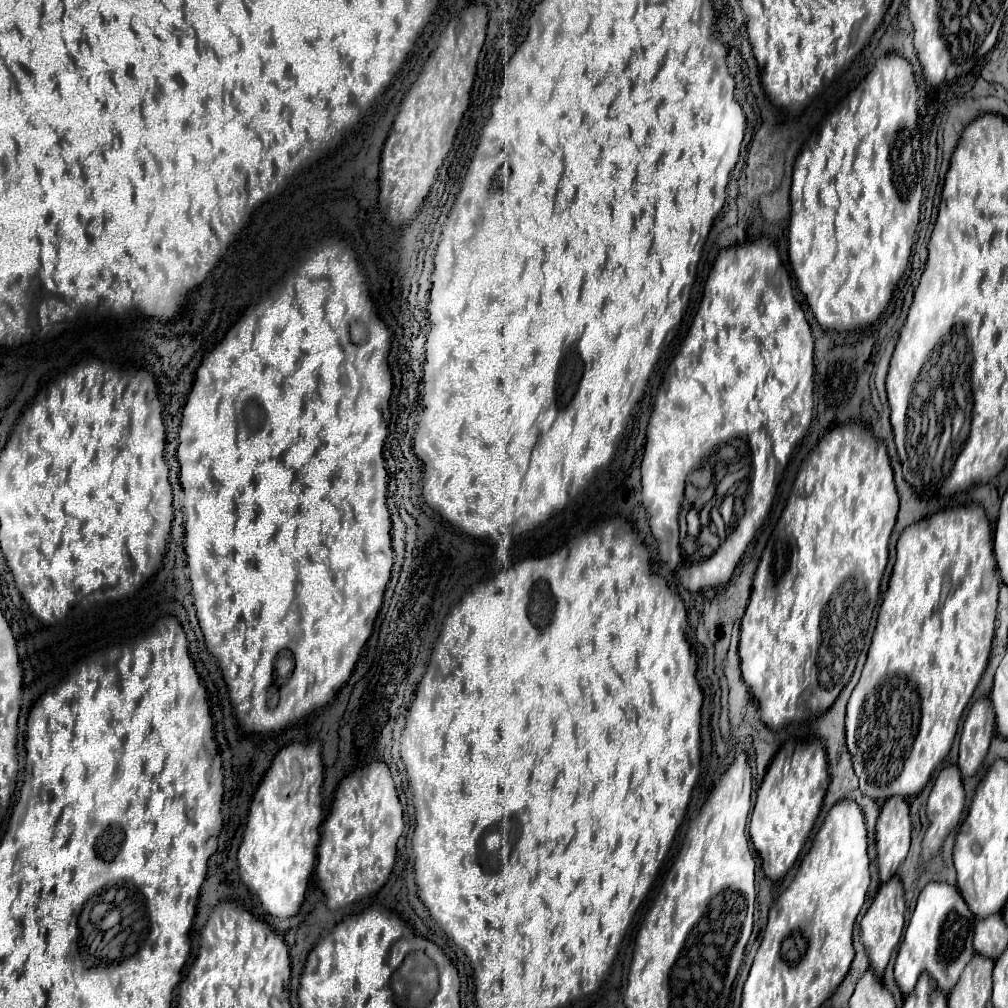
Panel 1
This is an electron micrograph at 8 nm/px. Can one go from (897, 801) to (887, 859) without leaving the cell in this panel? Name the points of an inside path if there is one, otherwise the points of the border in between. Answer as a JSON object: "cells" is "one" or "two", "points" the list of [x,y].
{"cells":"one","points":[[893,816],[894,853]]}

